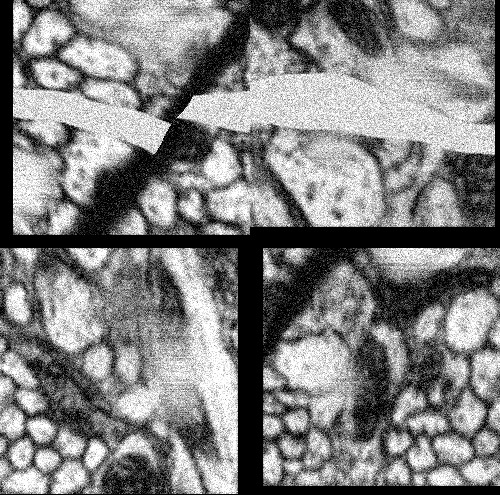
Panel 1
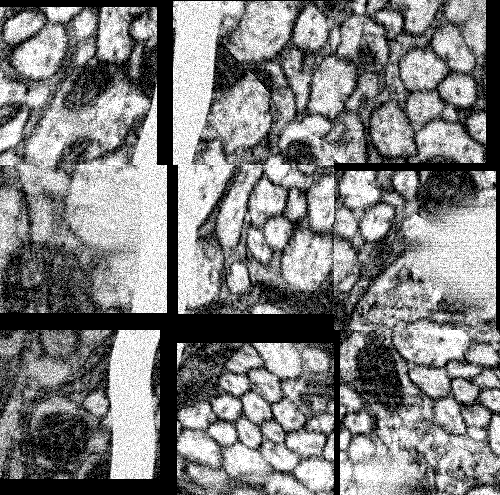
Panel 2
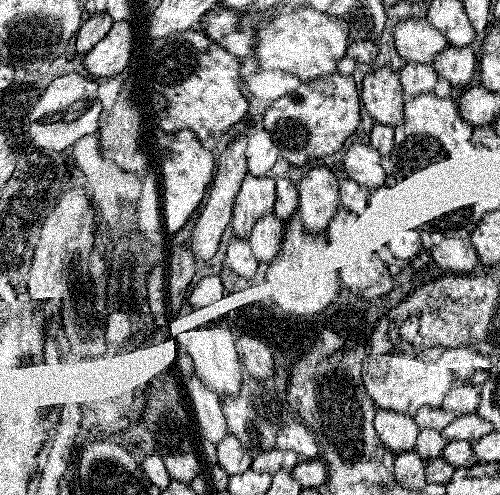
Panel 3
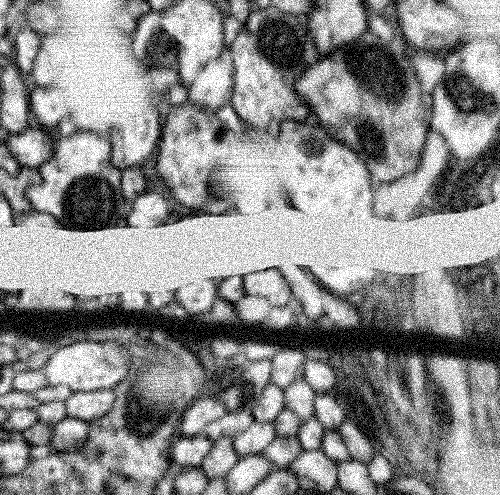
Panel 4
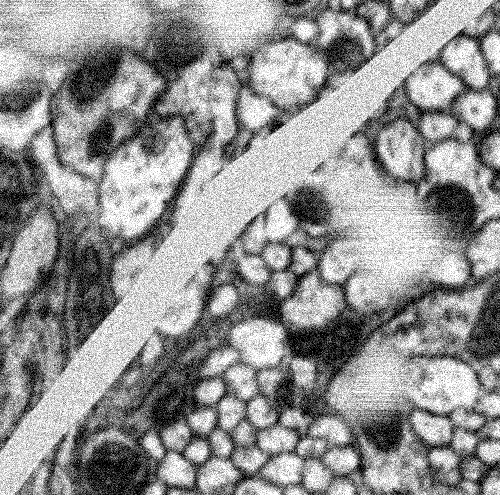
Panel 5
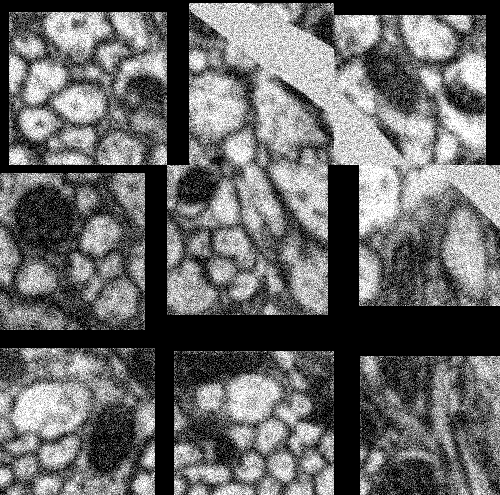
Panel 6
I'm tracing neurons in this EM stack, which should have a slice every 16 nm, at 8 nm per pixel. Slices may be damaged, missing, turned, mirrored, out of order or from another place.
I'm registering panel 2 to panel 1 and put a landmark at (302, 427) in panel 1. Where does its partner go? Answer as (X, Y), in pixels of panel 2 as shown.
(462, 396)

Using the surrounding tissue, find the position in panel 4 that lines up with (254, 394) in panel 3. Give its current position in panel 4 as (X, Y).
(237, 364)

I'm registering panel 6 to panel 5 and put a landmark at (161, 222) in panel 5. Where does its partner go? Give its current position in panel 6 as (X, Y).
(300, 231)

